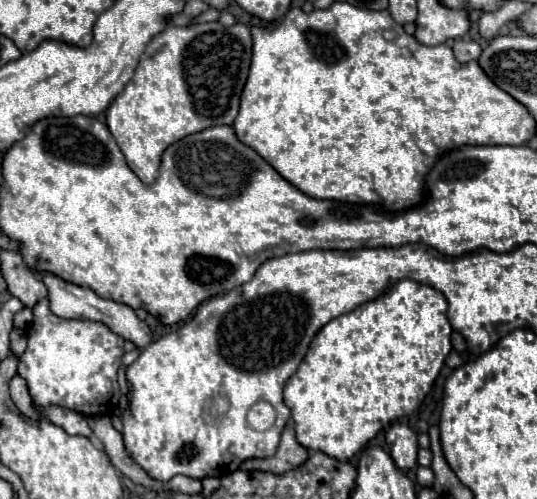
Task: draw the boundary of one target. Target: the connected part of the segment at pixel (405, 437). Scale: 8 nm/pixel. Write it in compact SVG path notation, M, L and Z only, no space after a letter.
M394 423L386 435L386 447L390 449L390 455L398 469L408 471L416 467L418 443L416 443L416 433L408 425Z

